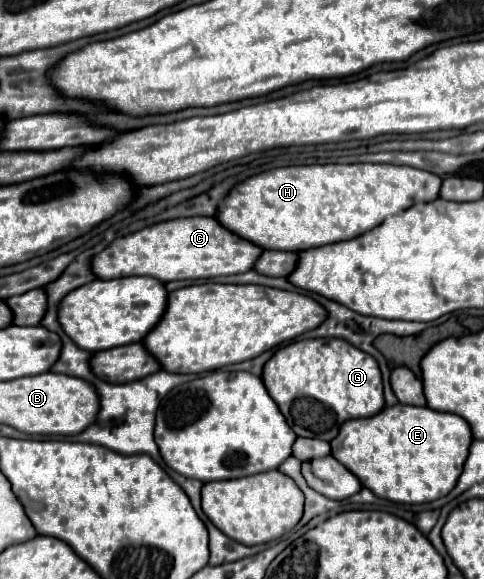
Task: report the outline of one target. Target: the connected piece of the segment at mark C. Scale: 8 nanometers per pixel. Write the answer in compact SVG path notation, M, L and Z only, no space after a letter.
M194 216L166 220L134 234L122 236L106 246L92 258L92 274L96 278L120 278L120 276L152 276L160 282L170 280L200 280L214 276L228 276L252 270L252 260L260 254L260 248L244 238L236 238L230 230L220 226L216 218Z

